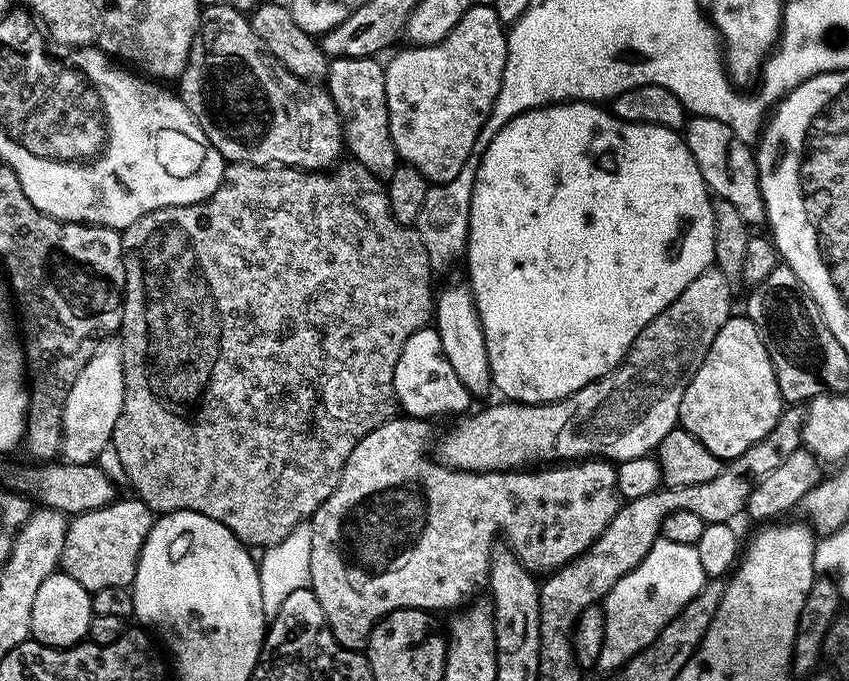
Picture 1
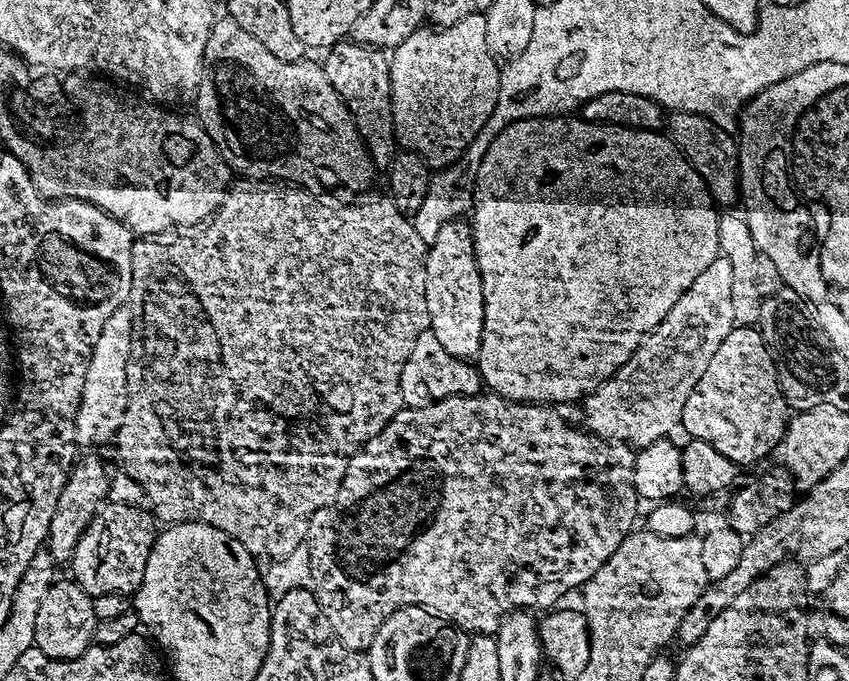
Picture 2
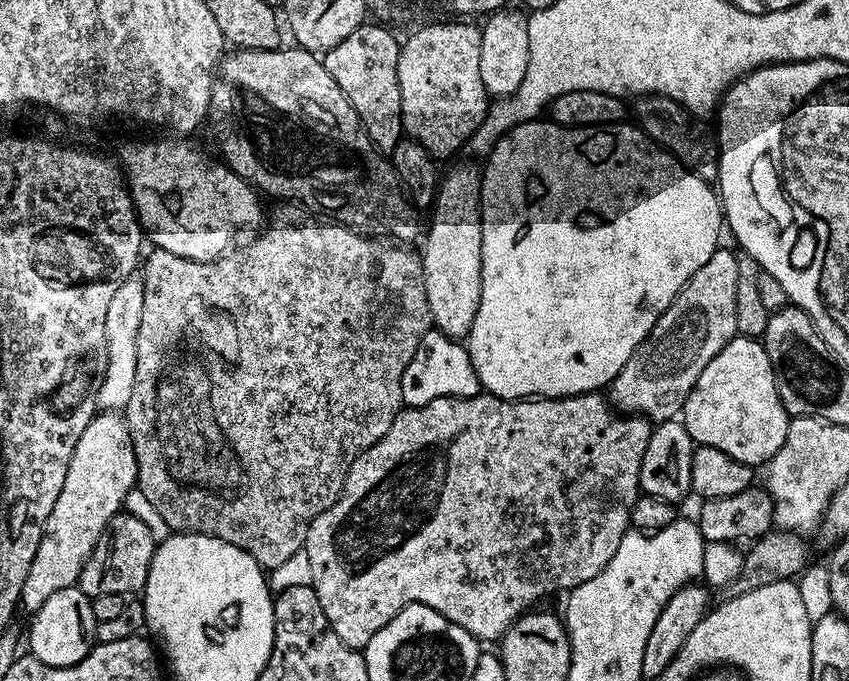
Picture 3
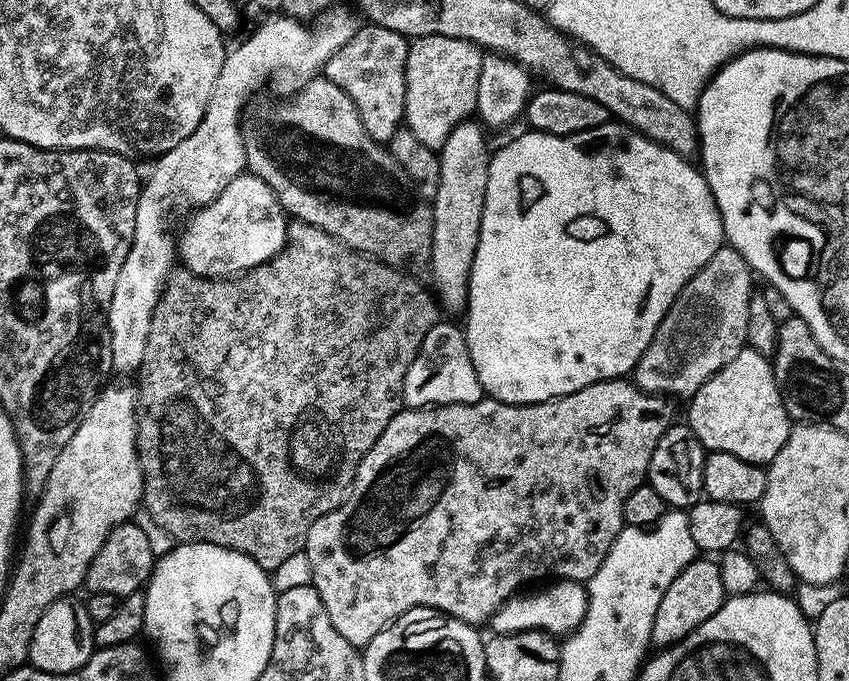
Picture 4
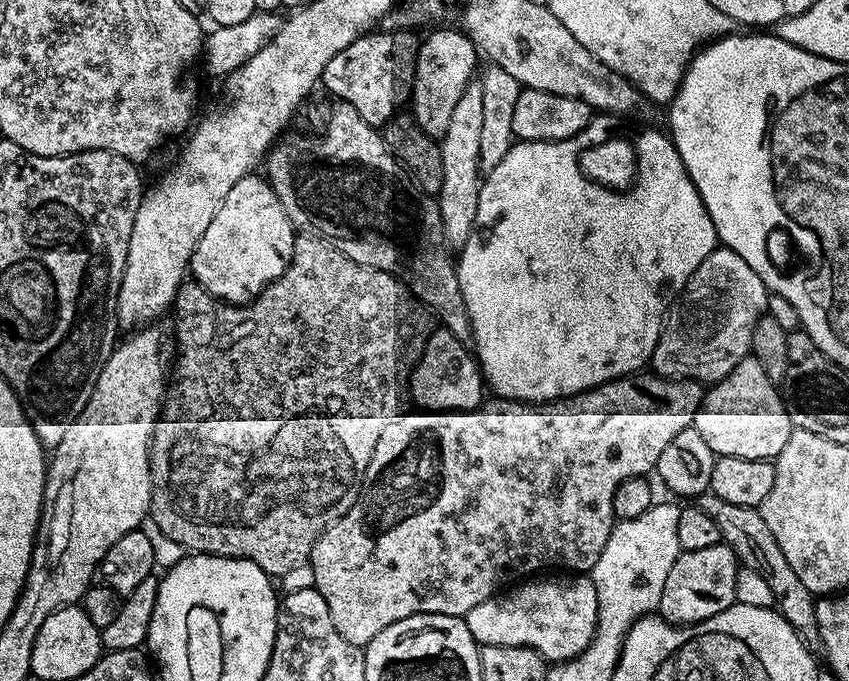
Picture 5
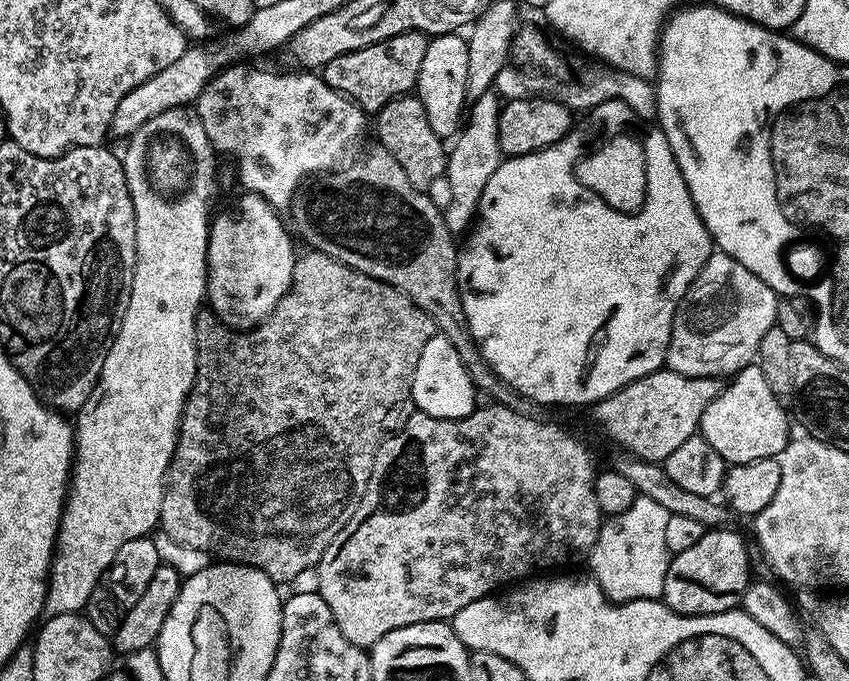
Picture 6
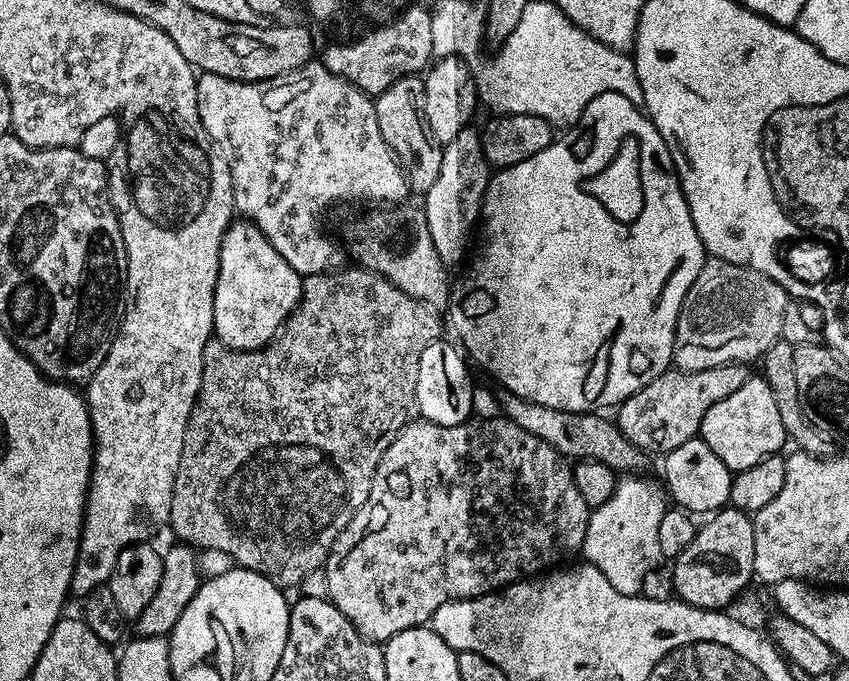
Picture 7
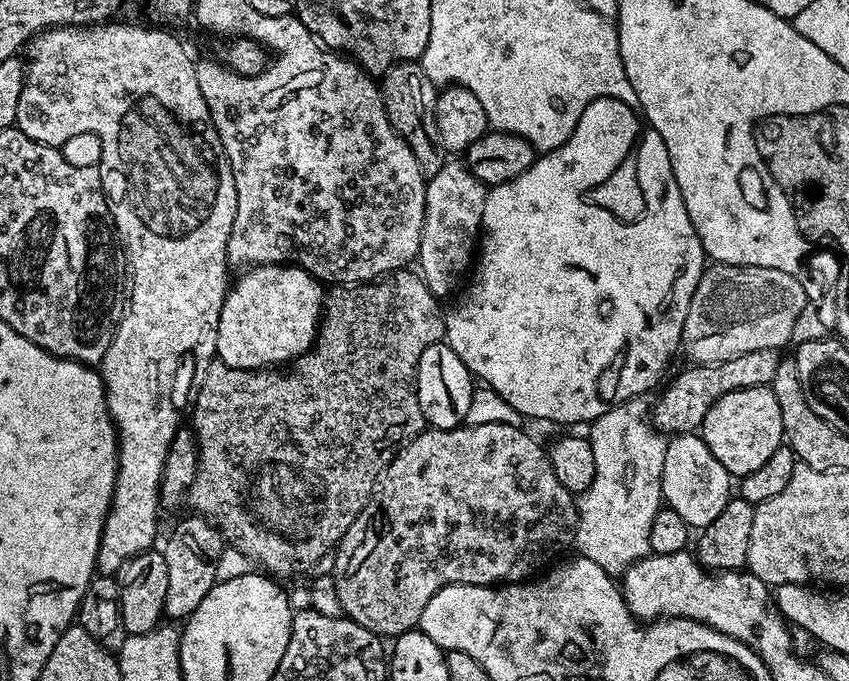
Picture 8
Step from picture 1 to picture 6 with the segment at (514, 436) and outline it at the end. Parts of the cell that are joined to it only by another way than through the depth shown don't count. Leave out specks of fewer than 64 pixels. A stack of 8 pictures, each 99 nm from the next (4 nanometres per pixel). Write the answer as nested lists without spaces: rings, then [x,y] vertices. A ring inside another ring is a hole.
[[[716,250],[709,256],[702,266],[698,278],[686,290],[676,307],[672,319],[672,333],[666,368],[669,372],[677,372],[683,376],[715,376],[728,378],[741,372],[747,364],[753,363],[759,357],[762,338],[766,330],[776,327],[776,311],[778,310],[778,297],[776,291],[758,274],[750,274],[742,262],[727,256],[725,252]]]

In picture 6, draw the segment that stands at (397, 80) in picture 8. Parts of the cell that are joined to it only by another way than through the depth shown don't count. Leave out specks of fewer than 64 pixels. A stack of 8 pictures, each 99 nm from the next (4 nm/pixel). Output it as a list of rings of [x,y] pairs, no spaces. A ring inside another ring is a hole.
[[[415,94],[399,96],[382,110],[375,113],[376,136],[379,147],[390,150],[394,154],[394,159],[398,166],[402,166],[402,171],[406,173],[406,178],[410,178],[418,190],[428,192],[431,184],[441,183],[448,167],[448,152],[446,151],[445,141],[430,126],[430,121],[426,119],[426,106],[422,106],[420,97]],[[445,144],[445,148],[444,148]]]

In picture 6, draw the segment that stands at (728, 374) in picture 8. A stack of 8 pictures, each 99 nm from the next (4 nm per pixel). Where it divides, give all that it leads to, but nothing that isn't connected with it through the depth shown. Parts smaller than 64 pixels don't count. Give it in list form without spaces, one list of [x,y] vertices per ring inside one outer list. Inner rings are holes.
[[[661,370],[651,372],[630,382],[613,396],[595,405],[596,420],[608,427],[608,436],[621,444],[625,453],[644,460],[662,462],[682,442],[697,435],[700,419],[714,398],[718,398],[722,384],[715,376],[683,376]]]

